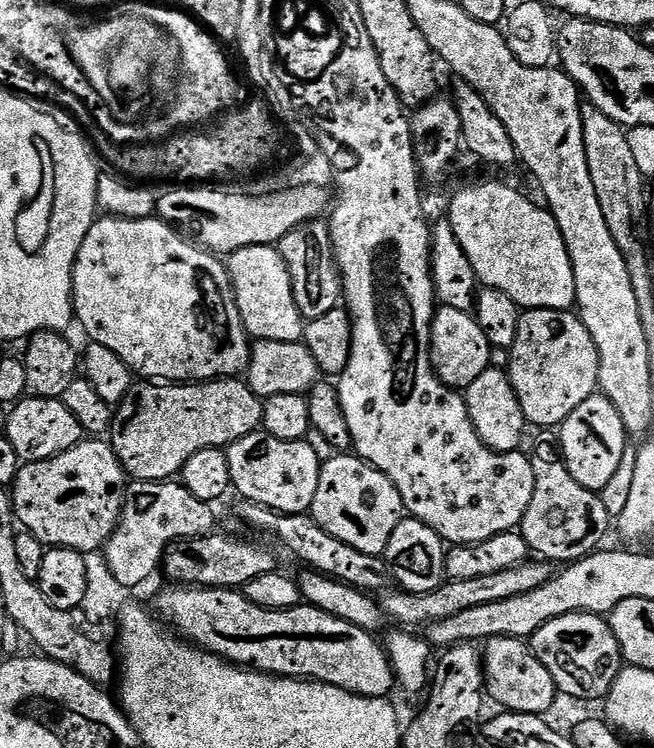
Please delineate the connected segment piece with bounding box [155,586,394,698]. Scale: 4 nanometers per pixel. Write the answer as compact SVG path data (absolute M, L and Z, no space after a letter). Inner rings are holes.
M168 586L157 598L156 608L181 637L242 668L266 672L269 676L320 680L350 690L350 694L370 698L387 697L392 684L394 688L392 662L385 645L381 641L379 644L373 633L334 618L320 608L266 610L254 606L243 591L234 588L191 586Z

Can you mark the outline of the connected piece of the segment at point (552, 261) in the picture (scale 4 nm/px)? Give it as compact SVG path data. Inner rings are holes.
M488 180L485 184L472 184L462 189L453 198L446 218L476 272L477 281L484 288L493 288L506 294L524 310L549 308L563 312L576 303L574 270L570 266L570 254L566 250L566 242L562 242L562 230L558 230L558 222L554 222L547 207L537 204L508 184Z

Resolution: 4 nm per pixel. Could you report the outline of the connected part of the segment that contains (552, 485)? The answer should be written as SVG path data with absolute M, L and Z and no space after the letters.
M540 430L535 434L536 445L530 451L534 470L534 498L530 500L518 530L537 557L549 562L581 560L603 545L600 543L607 538L608 527L613 527L614 519L597 493L574 482L570 470L564 465L559 431Z

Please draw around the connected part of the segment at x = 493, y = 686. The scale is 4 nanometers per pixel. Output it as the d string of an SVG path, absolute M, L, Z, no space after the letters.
M494 636L487 641L486 675L484 687L487 695L510 712L525 712L531 716L544 716L556 704L558 689L550 670L538 662L531 647L523 639L514 636Z

